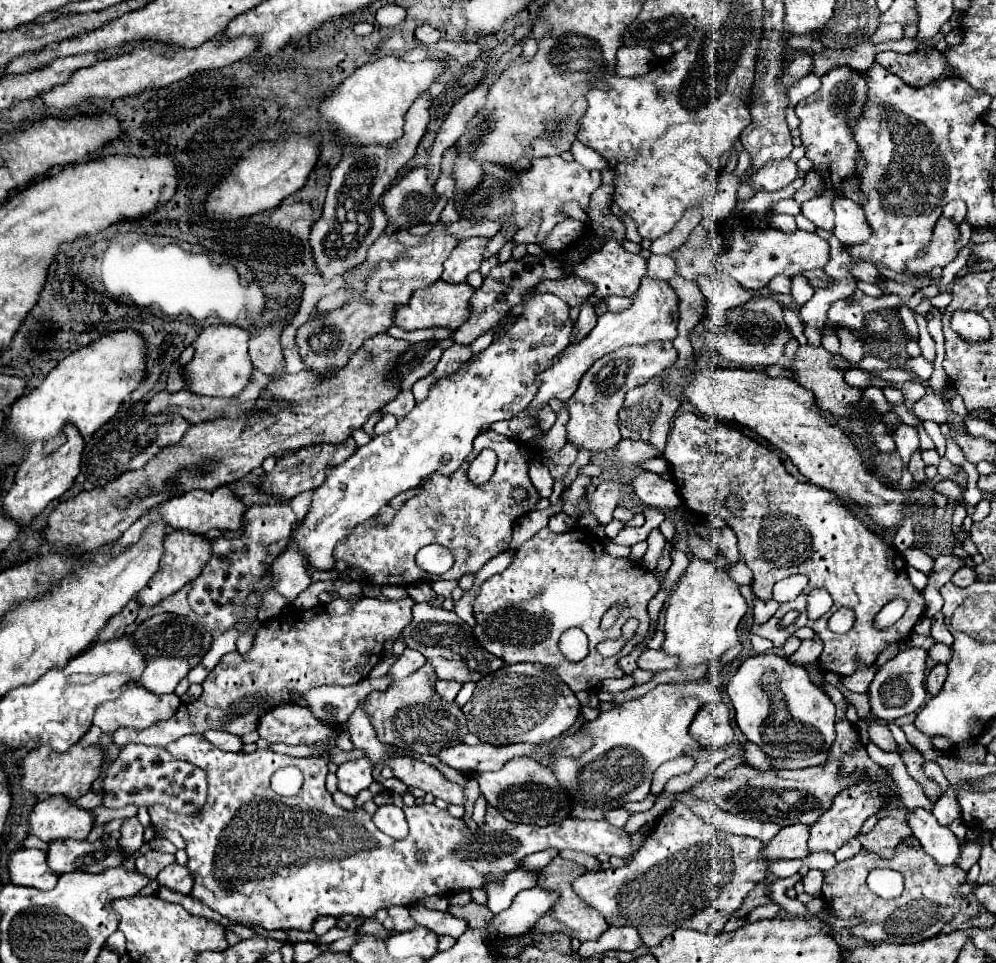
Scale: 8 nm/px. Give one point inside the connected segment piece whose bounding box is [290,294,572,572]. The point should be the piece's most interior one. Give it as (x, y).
(436, 435)

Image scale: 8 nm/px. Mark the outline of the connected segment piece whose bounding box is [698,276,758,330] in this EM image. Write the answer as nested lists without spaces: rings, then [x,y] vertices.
[[[702,276],[698,280],[702,294],[708,302],[708,318],[704,322],[706,330],[718,330],[728,324],[728,312],[732,308],[738,308],[752,300],[758,292],[746,292],[736,280],[730,280],[730,276]]]

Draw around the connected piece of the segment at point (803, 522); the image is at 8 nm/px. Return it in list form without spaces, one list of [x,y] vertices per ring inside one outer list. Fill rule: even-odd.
[[[684,412],[684,414],[674,418],[672,430],[668,434],[668,444],[664,448],[664,458],[670,462],[670,472],[672,472],[672,478],[676,478],[676,486],[680,490],[684,506],[688,510],[692,510],[694,514],[702,514],[702,516],[704,514],[718,514],[718,516],[722,516],[726,520],[726,524],[736,532],[740,554],[744,556],[744,562],[748,564],[748,568],[754,572],[752,588],[754,588],[754,594],[758,598],[770,600],[772,598],[772,586],[778,580],[784,580],[788,576],[792,576],[792,574],[808,576],[808,586],[804,588],[802,596],[798,596],[792,602],[780,604],[778,612],[766,624],[752,626],[752,634],[764,636],[776,648],[780,648],[782,642],[790,634],[794,634],[794,630],[798,630],[802,626],[810,627],[824,640],[824,648],[818,659],[818,666],[824,672],[834,672],[842,677],[854,674],[854,670],[856,670],[854,658],[856,656],[864,664],[870,666],[870,664],[876,662],[878,654],[886,646],[890,646],[892,642],[906,642],[912,628],[922,618],[926,602],[922,600],[922,594],[912,586],[912,582],[910,582],[910,578],[906,574],[906,562],[902,560],[898,550],[888,546],[878,534],[870,532],[860,520],[856,520],[850,514],[850,510],[838,500],[838,496],[834,492],[818,488],[818,486],[814,486],[810,482],[800,484],[794,476],[790,476],[784,470],[784,464],[782,464],[782,460],[778,460],[778,454],[774,450],[768,450],[766,446],[762,446],[756,440],[744,436],[742,432],[730,428],[728,424],[720,422],[718,418],[710,418],[710,416],[702,416],[702,414],[694,414],[694,412]],[[730,494],[740,496],[742,512],[732,514],[726,508],[726,498]],[[812,588],[826,588],[830,592],[830,596],[834,598],[834,608],[815,621],[808,620],[808,616],[806,616],[806,598],[808,598],[808,592]],[[894,598],[904,598],[908,608],[906,608],[904,616],[896,624],[892,624],[890,628],[878,630],[872,622],[874,622],[876,614]],[[842,606],[854,610],[856,622],[846,634],[834,634],[834,632],[826,628],[826,622],[828,622],[830,614],[836,612]],[[790,610],[798,612],[796,622],[790,624],[788,628],[780,628],[780,620]]]

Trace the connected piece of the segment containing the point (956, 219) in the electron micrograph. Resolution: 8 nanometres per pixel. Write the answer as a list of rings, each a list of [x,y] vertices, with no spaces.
[[[952,200],[944,208],[944,216],[950,218],[954,224],[960,224],[964,220],[964,216],[966,216],[966,204],[962,204],[962,200]]]

